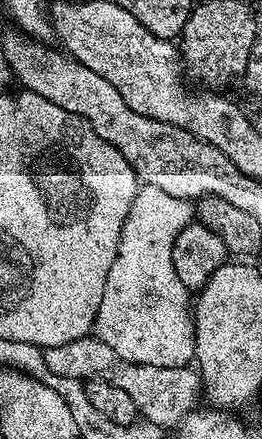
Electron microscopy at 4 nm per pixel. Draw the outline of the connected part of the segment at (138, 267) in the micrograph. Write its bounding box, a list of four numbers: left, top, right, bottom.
[94,184,194,368]

